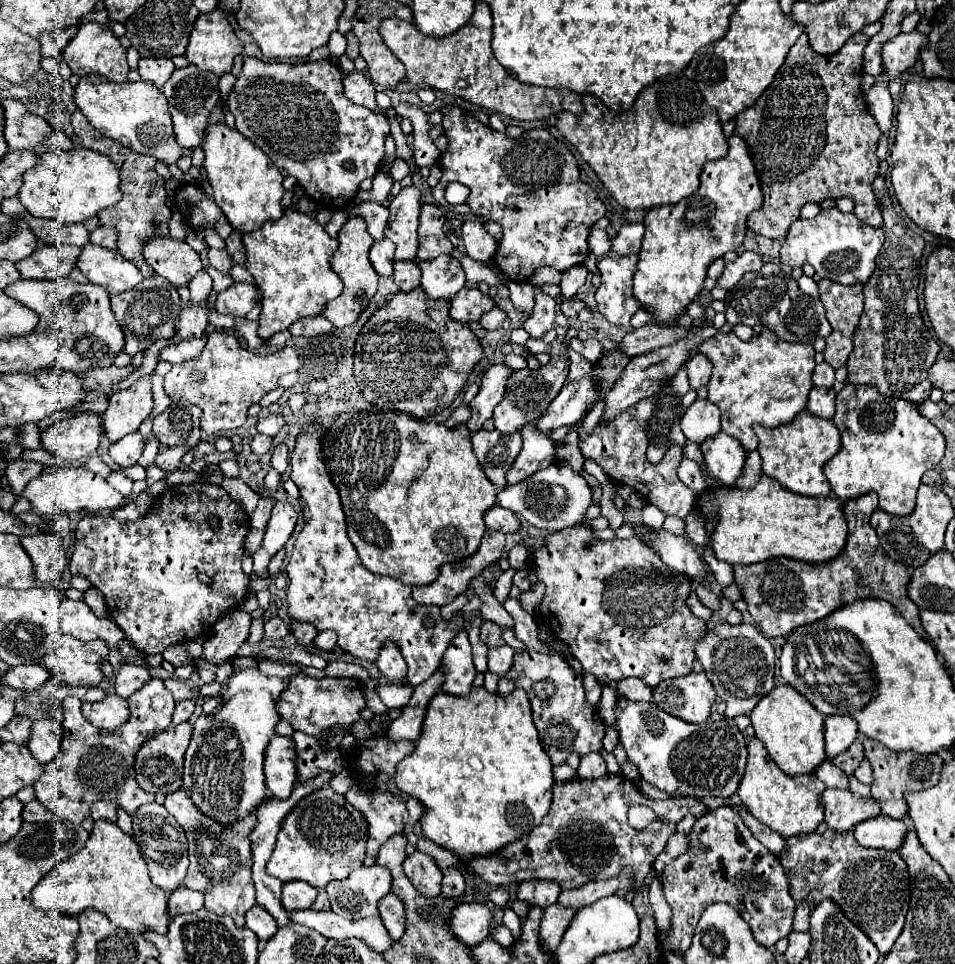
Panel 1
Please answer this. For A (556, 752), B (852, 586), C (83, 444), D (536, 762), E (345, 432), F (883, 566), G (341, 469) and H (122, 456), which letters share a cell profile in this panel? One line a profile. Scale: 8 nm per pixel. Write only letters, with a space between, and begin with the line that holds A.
A
B F
C
D
E G
H

